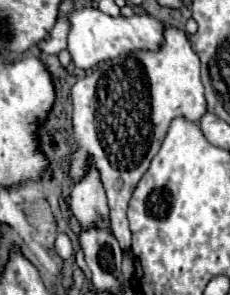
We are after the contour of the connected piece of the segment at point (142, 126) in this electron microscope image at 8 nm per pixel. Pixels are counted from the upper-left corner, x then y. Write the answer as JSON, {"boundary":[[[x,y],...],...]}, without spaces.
{"boundary":[[[164,23],[164,41],[156,51],[136,49],[102,61],[72,87],[72,107],[76,149],[72,153],[68,175],[72,183],[82,181],[88,173],[88,163],[100,173],[108,195],[114,237],[120,241],[120,247],[130,253],[132,233],[126,209],[136,183],[158,153],[170,121],[174,117],[200,121],[206,113],[204,85],[200,81],[200,57],[194,51],[188,33],[178,25]]]}

